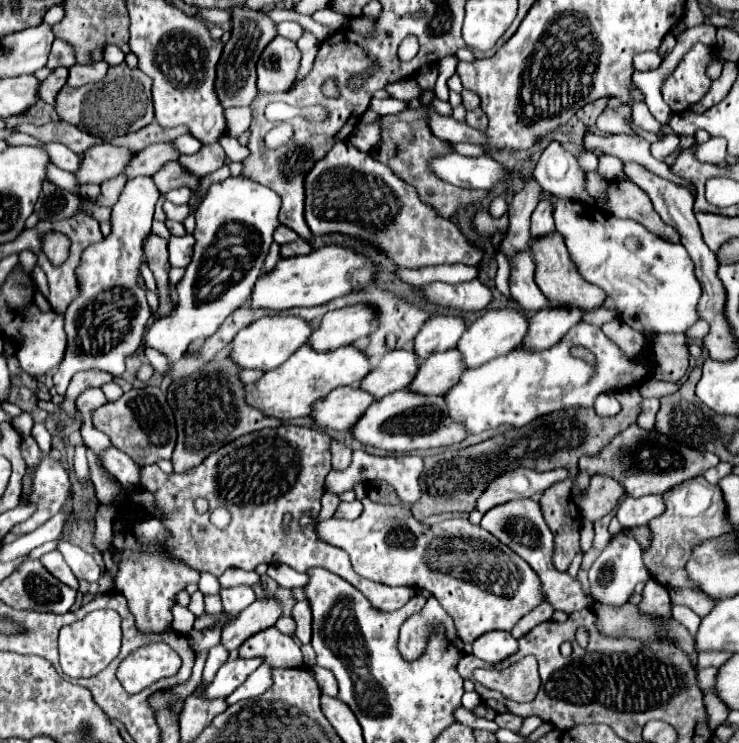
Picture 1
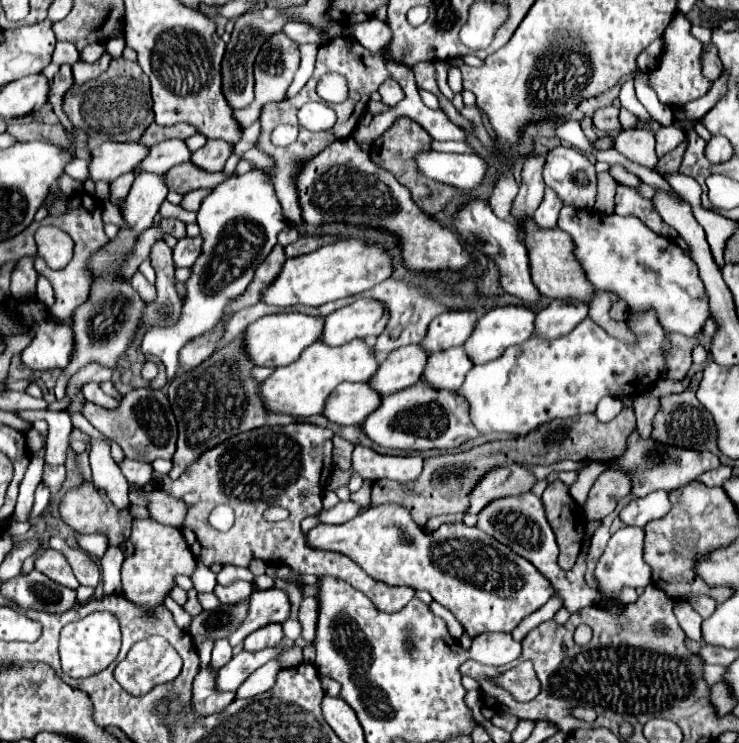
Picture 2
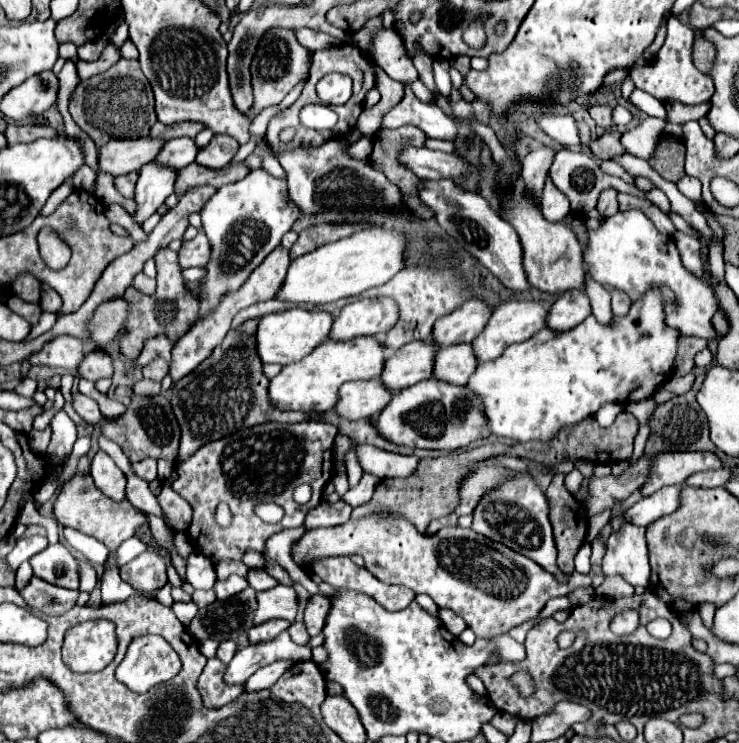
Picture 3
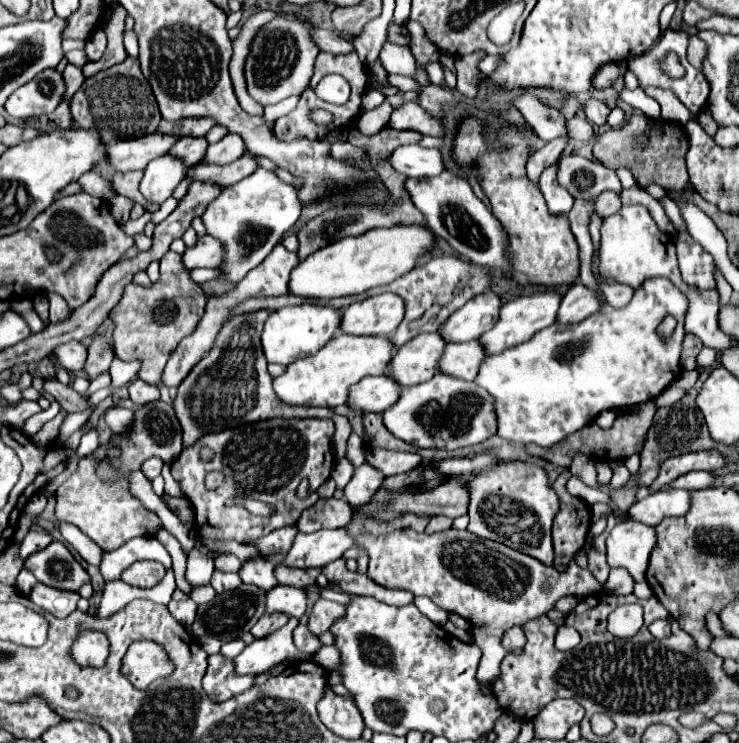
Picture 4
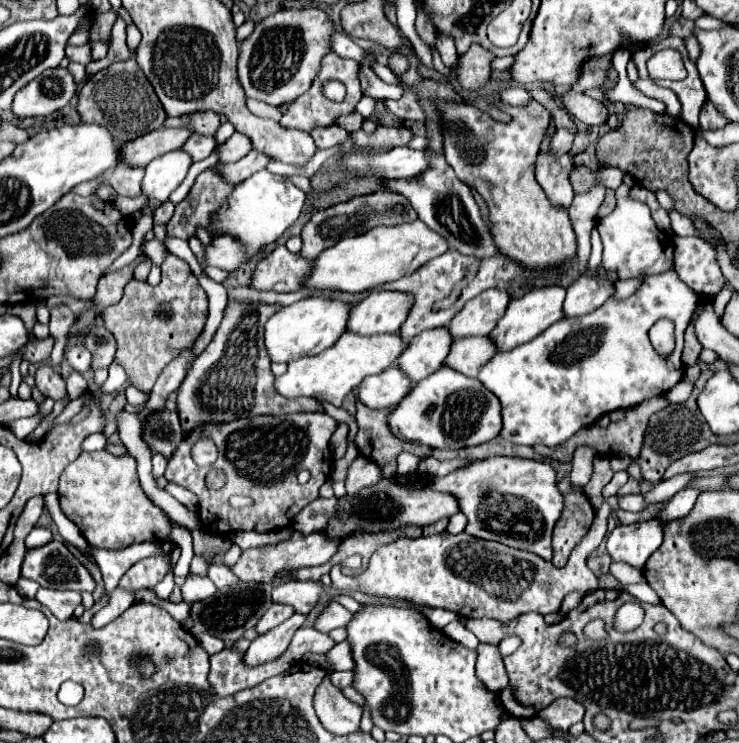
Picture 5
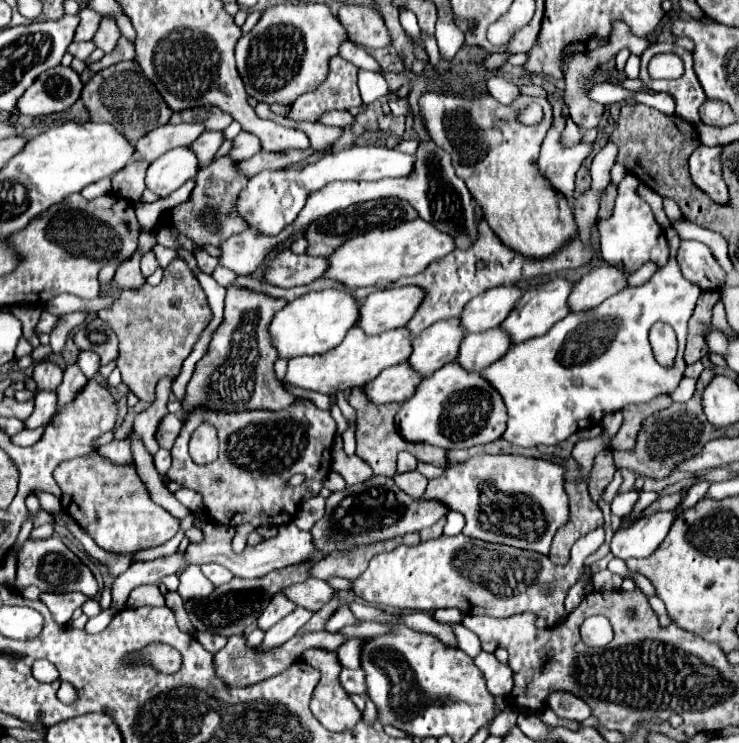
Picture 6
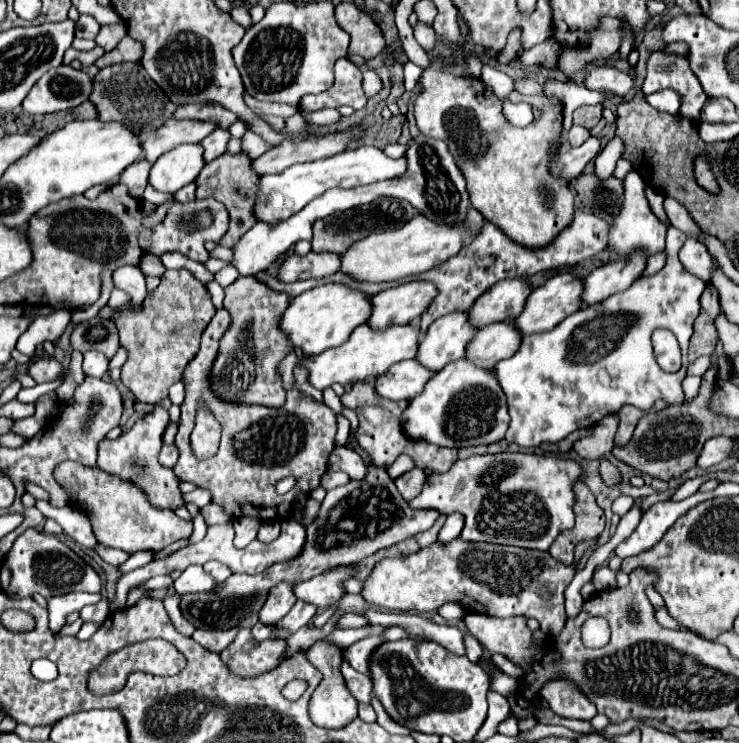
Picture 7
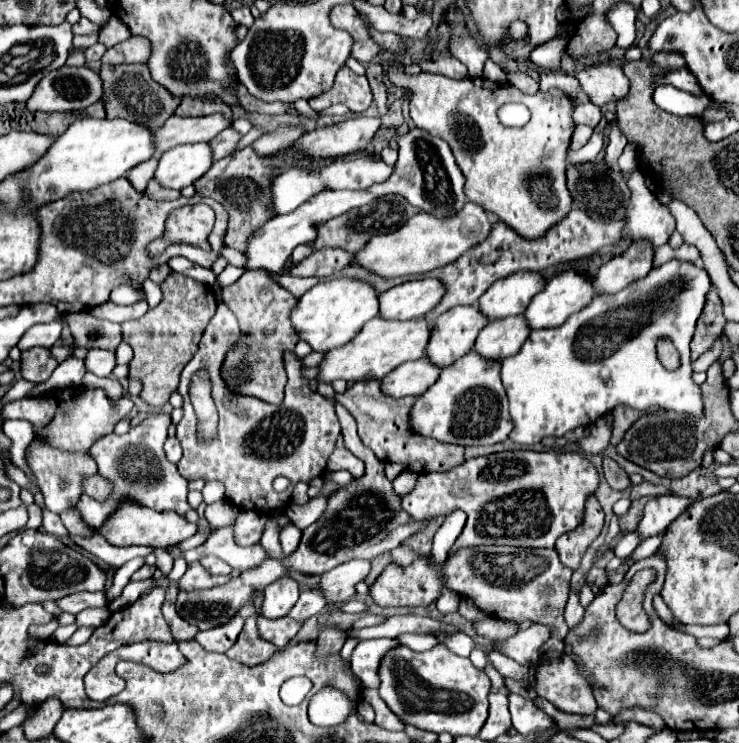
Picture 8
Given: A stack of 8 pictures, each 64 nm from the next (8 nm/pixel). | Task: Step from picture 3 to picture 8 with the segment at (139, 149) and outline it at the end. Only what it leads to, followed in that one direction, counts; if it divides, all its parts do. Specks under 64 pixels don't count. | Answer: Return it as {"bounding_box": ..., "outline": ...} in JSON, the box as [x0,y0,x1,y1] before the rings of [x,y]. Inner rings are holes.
{"bounding_box":[154,114,232,158],"outline":[[[212,114],[212,116],[202,116],[202,118],[170,116],[166,124],[154,134],[154,144],[156,144],[154,158],[160,158],[162,152],[178,144],[210,142],[214,136],[218,136],[222,130],[230,126],[232,122],[224,118],[222,114]]]}

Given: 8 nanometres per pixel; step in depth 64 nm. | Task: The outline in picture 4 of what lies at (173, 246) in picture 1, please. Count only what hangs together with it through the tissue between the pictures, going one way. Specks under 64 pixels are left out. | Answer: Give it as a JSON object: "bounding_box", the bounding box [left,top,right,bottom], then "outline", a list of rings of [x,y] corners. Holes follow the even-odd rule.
{"bounding_box":[182,236,224,268],"outline":[[[212,236],[198,238],[194,248],[188,248],[182,256],[186,268],[218,268],[224,258],[224,244]]]}

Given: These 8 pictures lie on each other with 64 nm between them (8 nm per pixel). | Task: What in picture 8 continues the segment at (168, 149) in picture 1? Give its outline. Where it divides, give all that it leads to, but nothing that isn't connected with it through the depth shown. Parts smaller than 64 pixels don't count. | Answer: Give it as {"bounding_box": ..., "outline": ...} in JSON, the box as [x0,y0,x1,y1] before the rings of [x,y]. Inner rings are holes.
{"bounding_box":[210,128,242,160],"outline":[[[226,128],[224,132],[220,132],[220,136],[216,136],[216,140],[210,140],[212,144],[212,152],[216,156],[216,160],[220,158],[226,158],[230,156],[232,152],[236,152],[236,146],[238,146],[238,140],[242,136],[234,130],[234,128]]]}

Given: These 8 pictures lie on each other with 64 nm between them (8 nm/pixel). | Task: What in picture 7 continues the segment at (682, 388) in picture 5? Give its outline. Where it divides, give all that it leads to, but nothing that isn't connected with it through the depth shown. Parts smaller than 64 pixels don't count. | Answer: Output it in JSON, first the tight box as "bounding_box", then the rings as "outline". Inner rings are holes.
{"bounding_box":[682,376,701,400],"outline":[[[686,376],[686,378],[683,380],[682,387],[688,400],[692,400],[697,396],[700,383],[701,376]]]}

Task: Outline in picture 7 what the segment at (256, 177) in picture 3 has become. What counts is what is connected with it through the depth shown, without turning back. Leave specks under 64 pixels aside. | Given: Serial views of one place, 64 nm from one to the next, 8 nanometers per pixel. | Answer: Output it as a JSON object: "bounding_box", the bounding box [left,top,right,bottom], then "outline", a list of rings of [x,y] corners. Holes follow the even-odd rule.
{"bounding_box":[256,146,404,222],"outline":[[[360,146],[354,150],[346,150],[340,156],[324,158],[318,162],[308,164],[296,164],[292,168],[286,168],[282,174],[270,174],[260,178],[260,190],[256,198],[256,216],[262,222],[276,222],[286,220],[288,216],[296,214],[300,208],[304,208],[310,200],[326,192],[328,188],[356,188],[388,178],[396,178],[404,174],[404,158],[392,160],[388,158],[380,148],[374,146]]]}

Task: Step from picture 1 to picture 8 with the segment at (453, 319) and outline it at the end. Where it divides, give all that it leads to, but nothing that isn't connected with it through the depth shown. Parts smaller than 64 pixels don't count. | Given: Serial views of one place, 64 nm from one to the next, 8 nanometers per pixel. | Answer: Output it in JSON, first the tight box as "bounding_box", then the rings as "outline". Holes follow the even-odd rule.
{"bounding_box":[480,272,546,320],"outline":[[[516,272],[504,280],[496,280],[480,298],[480,312],[488,320],[518,316],[544,286],[546,278],[540,272]]]}

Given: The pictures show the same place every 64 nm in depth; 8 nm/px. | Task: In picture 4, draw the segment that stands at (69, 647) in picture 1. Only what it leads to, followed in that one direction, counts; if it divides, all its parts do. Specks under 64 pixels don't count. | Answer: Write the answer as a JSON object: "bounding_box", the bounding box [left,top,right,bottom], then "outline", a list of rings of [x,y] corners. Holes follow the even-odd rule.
{"bounding_box":[72,632,108,666],"outline":[[[82,632],[72,646],[72,656],[80,666],[100,666],[108,658],[108,638],[102,632]]]}

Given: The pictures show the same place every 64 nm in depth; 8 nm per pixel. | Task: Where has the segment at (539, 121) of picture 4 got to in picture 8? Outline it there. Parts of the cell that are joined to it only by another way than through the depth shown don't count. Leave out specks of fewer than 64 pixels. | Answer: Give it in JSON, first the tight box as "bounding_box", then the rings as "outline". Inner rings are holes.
{"bounding_box":[484,60,508,84],"outline":[[[486,60],[486,66],[484,66],[484,78],[492,80],[492,82],[498,82],[498,84],[506,84],[506,82],[508,82],[504,70],[502,70],[496,62],[492,62],[492,60]]]}

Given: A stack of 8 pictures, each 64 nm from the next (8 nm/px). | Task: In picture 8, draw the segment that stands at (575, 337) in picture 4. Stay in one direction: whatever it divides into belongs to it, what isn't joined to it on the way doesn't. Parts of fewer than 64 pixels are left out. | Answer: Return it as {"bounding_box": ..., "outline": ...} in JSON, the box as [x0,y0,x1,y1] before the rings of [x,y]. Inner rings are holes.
{"bounding_box":[502,260,714,446],"outline":[[[670,260],[658,268],[652,268],[646,278],[632,282],[630,286],[616,294],[596,296],[590,306],[572,314],[568,322],[564,322],[562,326],[532,330],[520,352],[502,360],[502,384],[508,394],[510,416],[514,420],[510,440],[530,446],[538,444],[544,436],[564,436],[566,432],[578,426],[594,424],[604,414],[610,414],[618,404],[628,404],[636,410],[658,406],[686,416],[702,416],[704,414],[702,390],[692,380],[690,340],[694,336],[694,326],[702,314],[710,288],[714,286],[710,282],[708,272],[702,266],[684,260]],[[658,294],[676,294],[676,296],[658,306],[656,304],[660,302],[656,298]],[[662,338],[668,338],[676,346],[682,360],[682,366],[678,370],[666,370],[660,364],[656,344]]]}

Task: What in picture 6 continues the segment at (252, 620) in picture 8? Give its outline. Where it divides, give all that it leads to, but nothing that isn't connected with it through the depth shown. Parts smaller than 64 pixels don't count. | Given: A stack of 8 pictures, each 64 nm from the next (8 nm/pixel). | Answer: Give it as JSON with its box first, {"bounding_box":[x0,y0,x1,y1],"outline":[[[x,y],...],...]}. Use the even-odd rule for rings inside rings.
{"bounding_box":[214,632,346,684],"outline":[[[308,632],[308,634],[304,634],[304,638],[294,636],[292,640],[284,642],[284,644],[278,646],[278,648],[272,648],[272,650],[268,650],[268,652],[256,652],[254,648],[246,646],[246,636],[232,636],[232,638],[228,640],[228,644],[214,656],[214,660],[216,660],[218,676],[220,676],[226,684],[254,684],[254,682],[266,680],[268,676],[280,674],[284,668],[288,668],[288,664],[292,664],[292,660],[298,660],[306,648],[322,646],[322,648],[332,648],[332,650],[336,650],[336,648],[338,648],[340,644],[344,644],[344,642],[346,642],[346,636],[340,634],[340,632]]]}

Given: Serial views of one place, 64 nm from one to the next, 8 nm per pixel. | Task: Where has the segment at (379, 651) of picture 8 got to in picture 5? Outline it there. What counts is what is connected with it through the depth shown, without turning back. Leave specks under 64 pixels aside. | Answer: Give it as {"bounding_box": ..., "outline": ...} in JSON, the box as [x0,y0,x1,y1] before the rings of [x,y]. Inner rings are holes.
{"bounding_box":[328,642,354,670],"outline":[[[348,642],[336,644],[328,654],[328,660],[334,670],[354,670],[354,658],[352,658],[352,648]]]}

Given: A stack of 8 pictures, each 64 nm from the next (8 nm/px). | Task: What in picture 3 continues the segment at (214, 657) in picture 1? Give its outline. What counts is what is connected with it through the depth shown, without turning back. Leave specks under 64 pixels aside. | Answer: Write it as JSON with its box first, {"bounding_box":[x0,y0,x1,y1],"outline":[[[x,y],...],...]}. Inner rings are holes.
{"bounding_box":[216,640,238,664],"outline":[[[228,640],[228,642],[222,642],[222,644],[220,644],[220,648],[218,648],[216,656],[218,656],[224,664],[228,664],[228,662],[232,660],[232,656],[234,656],[234,652],[236,652],[236,650],[238,650],[236,640]]]}

